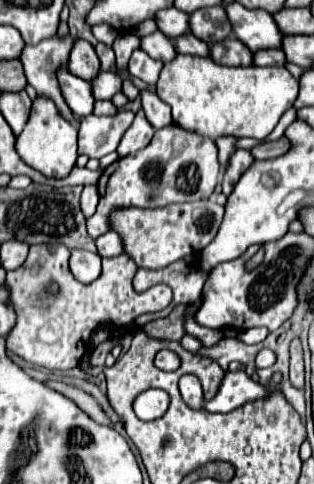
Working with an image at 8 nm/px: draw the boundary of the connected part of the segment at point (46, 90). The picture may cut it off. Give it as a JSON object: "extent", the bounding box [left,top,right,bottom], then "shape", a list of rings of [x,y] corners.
{"extent":[21,34,75,124],"shape":[[[55,34],[51,38],[45,38],[37,46],[25,46],[21,54],[27,82],[37,90],[39,96],[53,100],[59,114],[67,118],[67,122],[71,124],[75,124],[75,114],[71,114],[71,108],[67,106],[59,90],[57,72],[59,72],[59,66],[67,66],[67,58],[71,54],[73,42],[75,40],[71,38],[71,34],[63,38]]]}

